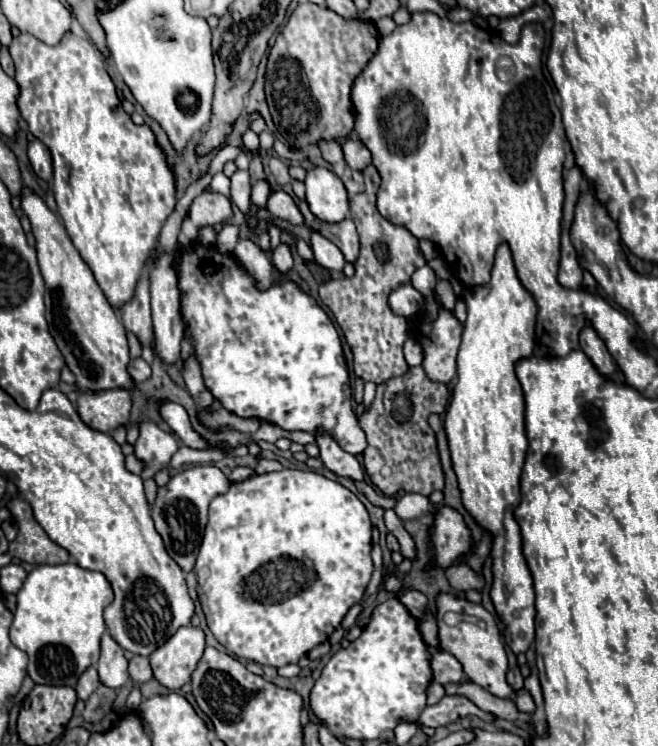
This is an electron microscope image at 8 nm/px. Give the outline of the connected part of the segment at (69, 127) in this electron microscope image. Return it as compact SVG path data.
M69 32L57 46L47 46L31 34L21 34L9 44L9 54L17 70L15 82L19 86L19 114L27 122L29 132L39 138L53 156L53 192L57 212L63 218L71 242L101 286L107 302L119 310L129 302L129 298L133 298L133 290L151 258L161 226L175 210L175 172L167 162L163 148L157 144L153 130L147 124L133 124L131 116L123 110L115 84L105 70L103 56L89 38Z

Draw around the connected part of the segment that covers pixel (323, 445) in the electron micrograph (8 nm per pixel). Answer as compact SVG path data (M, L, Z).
M317 434L315 436L317 446L321 450L321 460L323 466L327 470L331 470L335 476L339 478L351 478L351 480L363 480L363 472L361 472L361 464L357 462L357 458L345 450L341 450L341 446L325 434Z

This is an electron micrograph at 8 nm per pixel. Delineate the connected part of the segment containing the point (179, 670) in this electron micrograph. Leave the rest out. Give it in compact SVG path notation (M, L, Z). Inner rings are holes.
M179 628L161 648L157 648L149 656L153 676L159 680L161 686L169 690L179 690L183 684L191 682L191 674L197 668L203 650L205 634L201 628Z

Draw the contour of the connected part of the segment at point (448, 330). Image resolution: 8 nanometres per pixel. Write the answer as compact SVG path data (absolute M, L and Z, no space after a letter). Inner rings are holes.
M439 310L435 322L421 320L417 342L423 346L423 368L431 380L443 384L453 380L457 372L455 358L461 344L461 332L461 322L447 310Z

